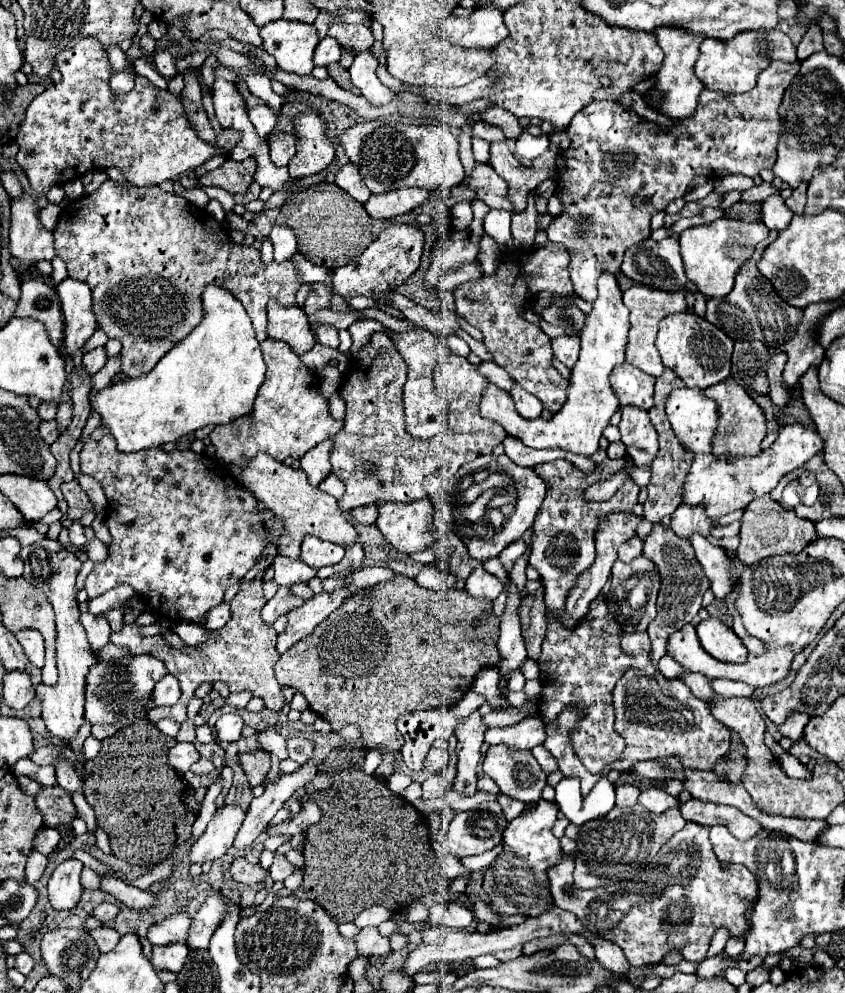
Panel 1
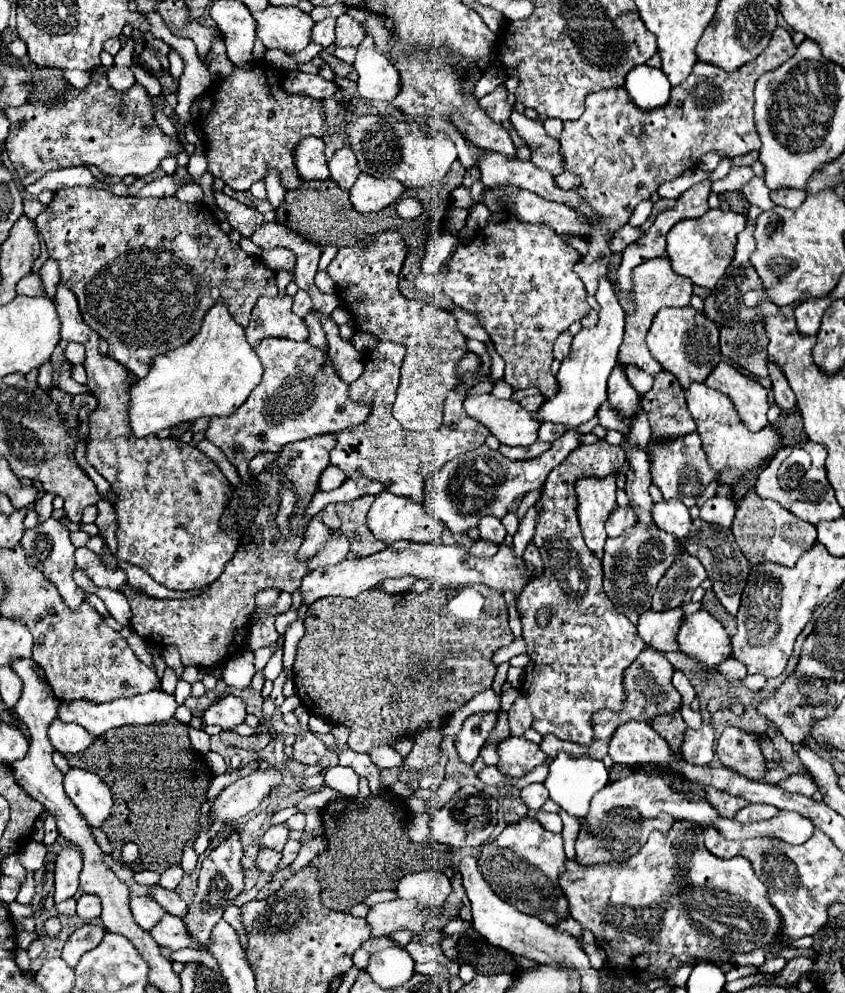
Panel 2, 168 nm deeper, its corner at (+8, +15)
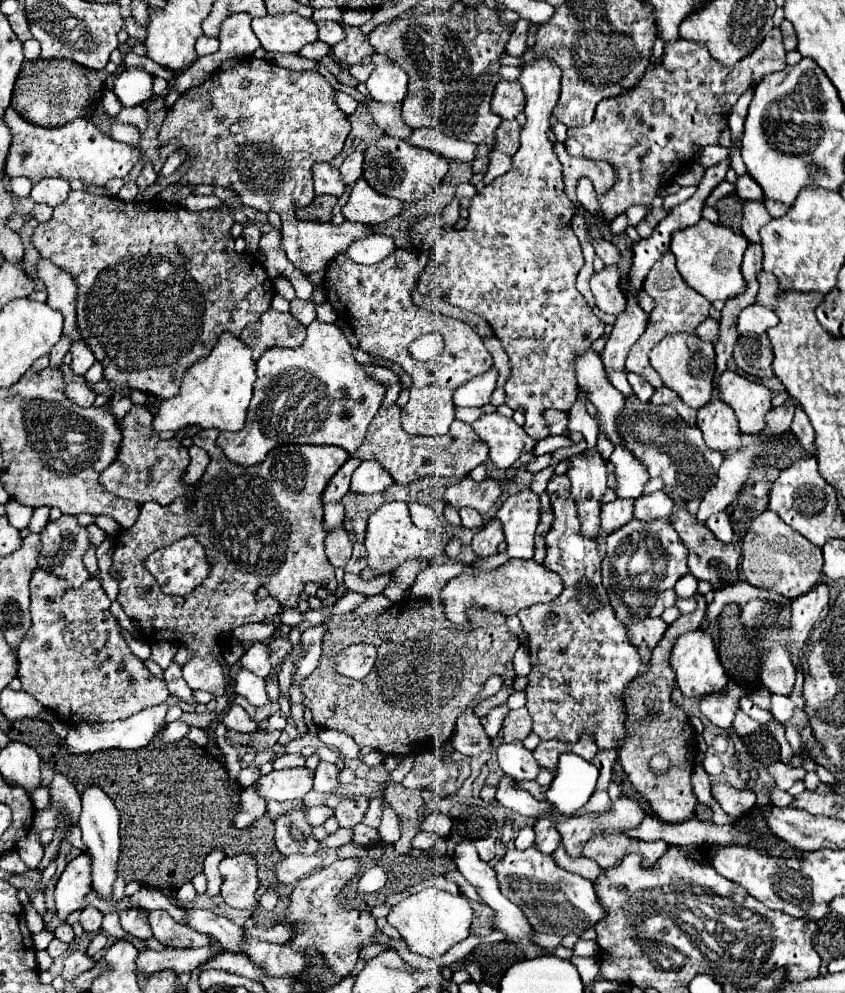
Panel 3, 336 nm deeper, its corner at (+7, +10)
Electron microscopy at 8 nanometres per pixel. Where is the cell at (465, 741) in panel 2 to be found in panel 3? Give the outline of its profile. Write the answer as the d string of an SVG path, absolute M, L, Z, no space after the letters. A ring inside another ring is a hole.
M505 704L491 708L491 710L489 710L489 714L481 718L481 724L483 724L485 732L487 732L487 734L495 734L495 736L497 736L497 732L501 730L501 722L503 722L503 718L505 718L505 714L507 714L507 712L509 712L509 708L507 708Z

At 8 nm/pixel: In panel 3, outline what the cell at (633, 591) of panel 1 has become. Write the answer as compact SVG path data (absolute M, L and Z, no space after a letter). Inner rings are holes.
M631 520L607 536L607 554L603 558L603 586L609 592L611 606L621 622L627 618L643 618L649 614L661 590L673 588L675 582L685 576L687 548L671 522Z

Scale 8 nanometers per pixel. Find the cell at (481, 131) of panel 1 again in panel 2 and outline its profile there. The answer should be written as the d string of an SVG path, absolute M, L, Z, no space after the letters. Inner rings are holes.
M496 87L492 93L488 93L486 97L482 97L478 101L480 109L484 109L488 113L488 117L496 123L502 123L510 117L512 113L512 107L506 99L506 87Z

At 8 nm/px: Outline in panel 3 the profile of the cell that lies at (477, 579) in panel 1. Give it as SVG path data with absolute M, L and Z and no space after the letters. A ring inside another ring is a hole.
M497 518L489 520L475 536L473 536L473 550L477 556L489 558L493 554L497 554L497 546L503 542L503 530L501 530L501 522L497 522Z

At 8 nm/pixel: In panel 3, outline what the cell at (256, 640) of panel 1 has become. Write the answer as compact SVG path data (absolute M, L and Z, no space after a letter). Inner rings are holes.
M201 430L197 436L193 436L193 444L203 448L209 454L209 464L201 480L193 484L193 494L187 504L185 498L177 498L169 506L161 506L157 502L145 502L141 506L141 514L137 522L121 530L119 536L113 538L113 564L111 572L119 574L119 596L117 602L121 608L139 622L141 634L147 642L157 640L177 640L193 650L193 658L183 666L183 678L187 680L189 688L193 690L207 690L215 696L223 696L225 690L225 676L223 668L217 664L217 660L209 654L209 648L217 644L221 634L231 634L233 628L243 626L247 622L257 622L257 598L255 590L259 586L265 586L273 598L281 602L283 608L297 608L299 596L305 590L307 582L317 582L319 586L327 588L331 594L337 590L335 580L335 568L329 564L325 556L325 528L323 528L323 504L321 494L325 492L325 486L329 484L329 478L343 466L343 462L349 458L349 454L337 446L303 446L303 444L285 444L277 446L273 452L267 454L267 458L261 464L255 466L237 466L231 462L223 450L215 444L219 432L217 430ZM185 536L197 538L197 542L205 548L207 560L211 564L209 578L189 598L177 598L177 596L163 596L163 590L157 586L155 578L145 570L145 558L175 540L181 540Z

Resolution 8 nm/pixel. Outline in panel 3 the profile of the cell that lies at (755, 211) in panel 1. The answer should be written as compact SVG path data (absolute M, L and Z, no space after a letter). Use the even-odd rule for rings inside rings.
M737 194L725 196L715 204L719 214L719 224L731 228L733 232L741 234L741 214L743 214L743 200Z

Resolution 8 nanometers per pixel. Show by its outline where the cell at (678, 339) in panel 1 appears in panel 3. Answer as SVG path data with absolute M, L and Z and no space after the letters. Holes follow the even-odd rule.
M671 334L663 338L649 354L651 366L659 372L663 384L677 392L677 396L691 408L699 410L713 396L715 350L713 344L699 340L695 334Z

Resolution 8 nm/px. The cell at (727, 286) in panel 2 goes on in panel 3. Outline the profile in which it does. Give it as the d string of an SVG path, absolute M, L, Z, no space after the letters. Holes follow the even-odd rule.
M747 202L743 204L743 222L741 222L741 230L747 236L749 242L759 244L759 228L765 226L767 222L771 222L771 214L765 210L763 202Z

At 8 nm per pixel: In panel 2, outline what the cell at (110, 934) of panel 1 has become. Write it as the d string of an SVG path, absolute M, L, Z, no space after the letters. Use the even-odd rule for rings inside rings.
M92 923L82 925L80 929L76 929L76 931L68 937L68 941L66 941L64 949L62 949L62 959L64 959L68 965L76 965L76 963L80 961L82 953L94 949L94 947L102 941L104 933L106 933L104 927L98 927L98 925L92 925Z

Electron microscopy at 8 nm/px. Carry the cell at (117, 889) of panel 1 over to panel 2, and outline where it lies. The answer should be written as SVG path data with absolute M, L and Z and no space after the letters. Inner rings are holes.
M158 883L156 885L148 885L148 897L152 897L154 901L158 901L168 913L172 913L176 917L184 917L186 915L188 903L182 901L174 891L168 891L168 889L160 887Z

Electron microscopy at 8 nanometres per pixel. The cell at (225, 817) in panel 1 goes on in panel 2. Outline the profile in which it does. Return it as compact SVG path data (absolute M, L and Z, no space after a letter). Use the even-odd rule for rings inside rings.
M274 769L254 771L234 781L212 801L212 823L232 823L244 817L260 805L262 797L266 797L270 789L274 789L280 783L282 777Z

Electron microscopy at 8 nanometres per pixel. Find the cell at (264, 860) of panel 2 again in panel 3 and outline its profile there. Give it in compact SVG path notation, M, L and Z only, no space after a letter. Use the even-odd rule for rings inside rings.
M293 854L287 856L283 862L277 864L277 878L283 884L293 884L297 880L301 880L303 876L311 874L313 870L317 870L321 866L321 856L301 856L301 854Z

